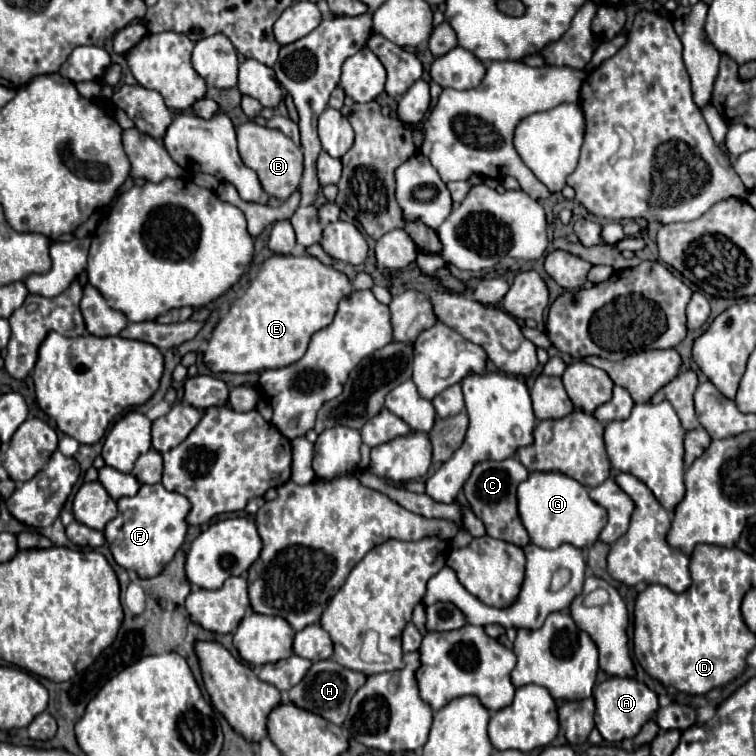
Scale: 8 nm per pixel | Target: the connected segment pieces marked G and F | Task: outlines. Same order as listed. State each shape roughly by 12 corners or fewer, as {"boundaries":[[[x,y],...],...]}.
{"boundaries":[[[530,472],[518,514],[532,544],[590,548],[606,510],[562,472]],[[162,484],[120,498],[116,564],[160,574],[186,538],[188,498]]]}

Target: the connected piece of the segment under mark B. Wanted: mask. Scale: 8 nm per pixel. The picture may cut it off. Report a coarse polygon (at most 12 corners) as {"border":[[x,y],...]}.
{"border":[[236,128],[242,162],[268,196],[288,200],[304,156],[280,130]]}

